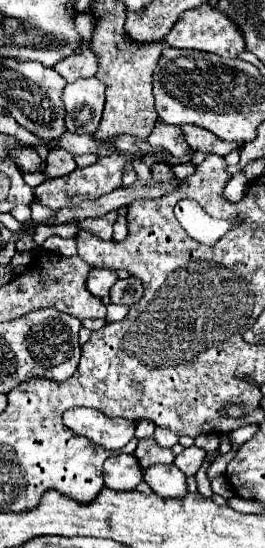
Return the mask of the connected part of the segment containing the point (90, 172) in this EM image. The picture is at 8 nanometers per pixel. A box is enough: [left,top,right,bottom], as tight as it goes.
[33,153,137,209]

